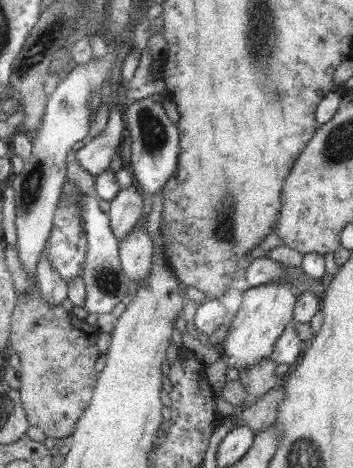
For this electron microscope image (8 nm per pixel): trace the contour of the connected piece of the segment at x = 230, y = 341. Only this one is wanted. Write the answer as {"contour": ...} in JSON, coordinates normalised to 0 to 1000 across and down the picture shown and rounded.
{"contour":[[[799,558],[796,566],[816,581],[810,590],[827,585],[839,598],[805,607],[751,607],[688,624],[683,654],[657,679],[657,692],[620,746],[620,767],[635,769],[646,786],[714,786],[720,778],[737,778],[737,769],[759,767],[776,752],[776,735],[805,709],[805,701],[833,686],[833,650],[850,637],[850,628],[867,622],[867,611],[875,611],[875,594],[853,573],[827,573],[810,566],[807,558]]]}

